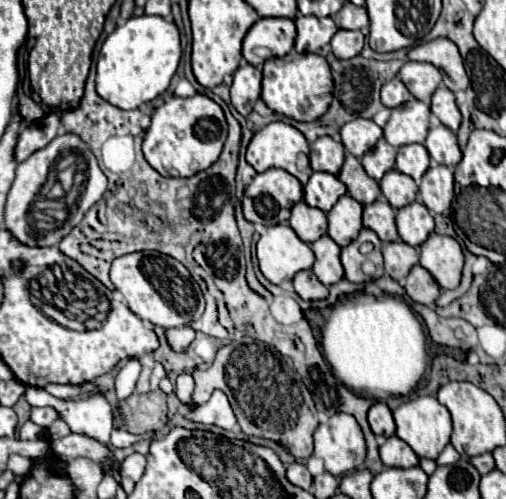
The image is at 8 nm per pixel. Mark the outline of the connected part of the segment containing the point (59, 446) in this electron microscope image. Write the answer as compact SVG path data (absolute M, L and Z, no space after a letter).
M69 432L64 437L51 438L50 450L55 457L60 457L64 461L72 461L76 457L88 457L100 463L104 471L112 471L112 469L120 471L120 461L112 459L112 453L109 453L108 448L98 443L96 439L90 439L84 435L72 435L72 432Z

